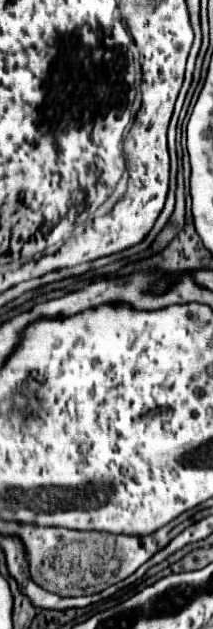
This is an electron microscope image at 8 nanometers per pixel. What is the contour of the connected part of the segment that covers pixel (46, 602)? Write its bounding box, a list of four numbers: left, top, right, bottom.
[20,578,90,610]

